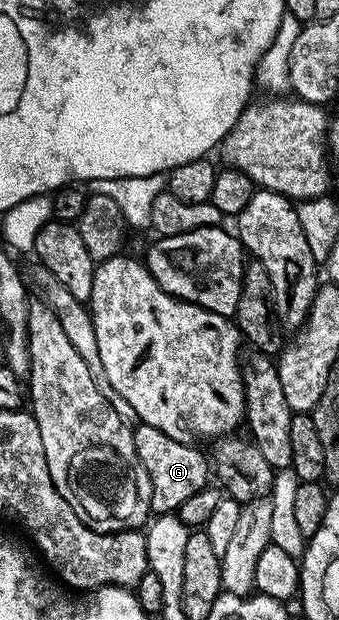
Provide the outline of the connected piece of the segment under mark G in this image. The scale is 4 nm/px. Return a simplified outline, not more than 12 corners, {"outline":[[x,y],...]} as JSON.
{"outline":[[142,424],[135,451],[156,515],[208,489],[194,445]]}

